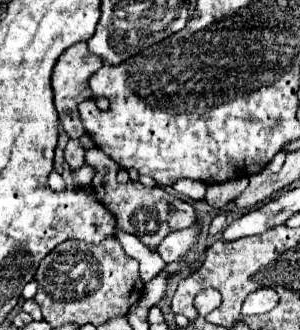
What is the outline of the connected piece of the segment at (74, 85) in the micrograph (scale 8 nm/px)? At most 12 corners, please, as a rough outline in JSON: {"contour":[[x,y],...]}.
{"contour":[[86,42],[68,48],[52,74],[54,106],[70,138],[86,130],[78,104],[95,98],[90,76],[104,66]]}

